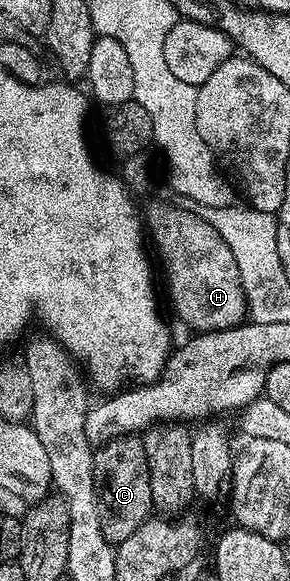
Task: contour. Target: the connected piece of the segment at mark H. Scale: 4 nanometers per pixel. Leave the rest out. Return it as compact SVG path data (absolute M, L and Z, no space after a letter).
M152 203L148 207L148 219L146 215L151 242L152 239L156 242L156 251L168 273L168 295L172 298L172 307L177 317L186 326L193 327L191 330L196 333L239 327L248 315L248 302L242 289L238 261L234 261L230 245L218 237L203 214L184 207L175 207L172 203Z

